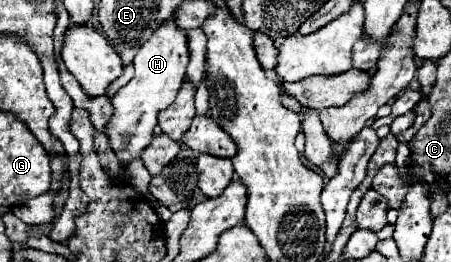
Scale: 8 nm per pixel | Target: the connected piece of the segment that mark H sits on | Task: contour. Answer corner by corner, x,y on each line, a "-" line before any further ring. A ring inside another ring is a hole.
169,18
153,32
151,40
139,48
133,64
135,64
135,76
127,86
119,88
117,94
111,98
113,116
109,118
105,128
111,150
115,152
121,166
129,166
133,160
141,158
143,150
149,146
153,138
153,130
157,126
157,114
175,100
185,80
185,70
189,64
185,30
177,28
175,20

